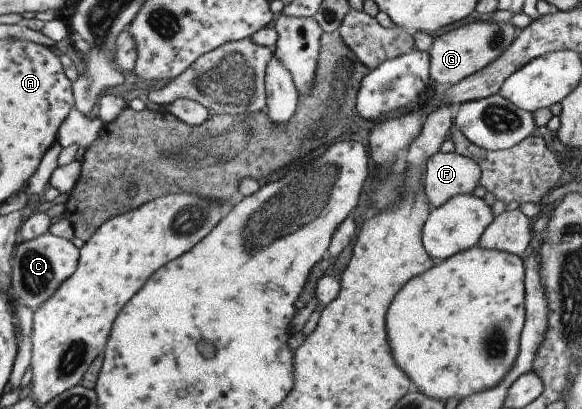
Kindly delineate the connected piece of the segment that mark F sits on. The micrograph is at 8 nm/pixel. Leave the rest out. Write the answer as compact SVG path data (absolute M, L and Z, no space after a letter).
M436 153L424 167L424 195L429 209L440 207L450 197L471 194L478 185L480 169L474 161L453 153Z

